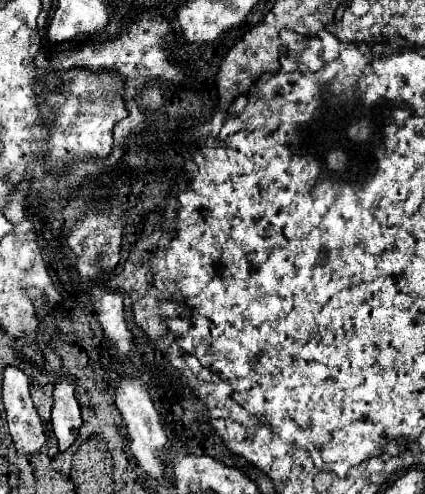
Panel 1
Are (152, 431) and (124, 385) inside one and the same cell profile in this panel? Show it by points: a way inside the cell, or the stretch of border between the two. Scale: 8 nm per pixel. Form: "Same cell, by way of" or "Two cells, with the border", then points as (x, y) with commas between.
Same cell, by way of (153, 426)

